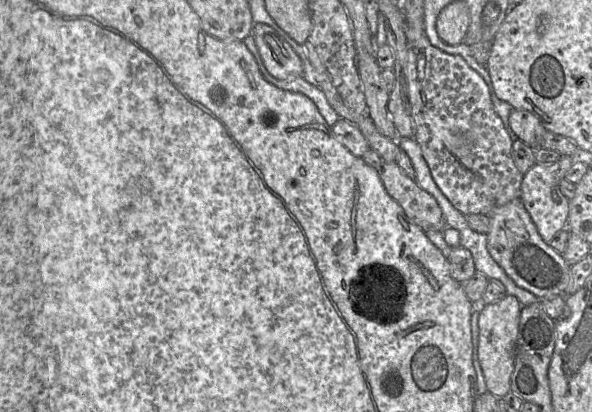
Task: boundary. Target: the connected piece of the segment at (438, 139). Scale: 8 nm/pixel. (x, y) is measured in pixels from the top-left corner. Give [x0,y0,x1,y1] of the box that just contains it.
[405,24,523,215]

